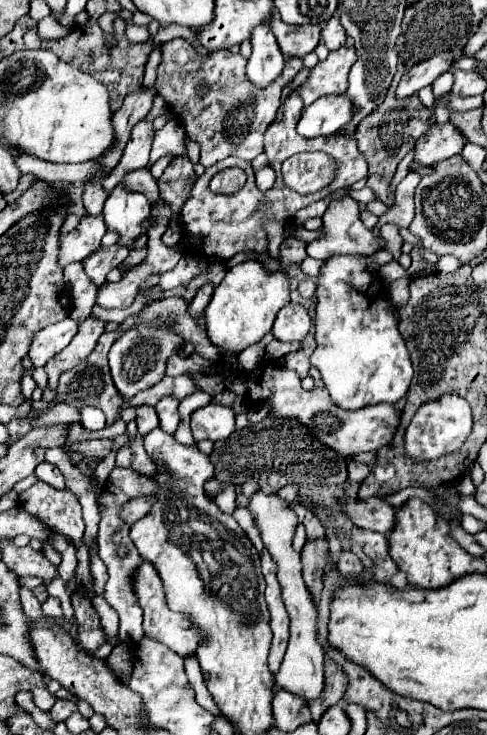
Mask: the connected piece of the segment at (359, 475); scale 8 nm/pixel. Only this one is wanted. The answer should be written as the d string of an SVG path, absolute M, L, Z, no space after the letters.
M349 462L347 468L349 468L349 482L357 482L357 484L363 482L371 470L367 464L361 462Z

